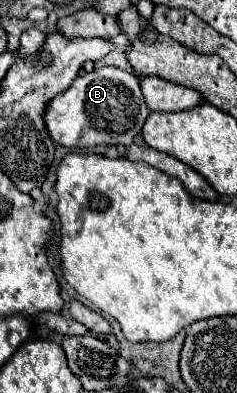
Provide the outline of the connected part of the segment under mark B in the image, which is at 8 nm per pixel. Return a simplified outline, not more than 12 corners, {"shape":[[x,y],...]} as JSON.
{"shape":[[119,67],[79,75],[45,107],[69,149],[129,147],[149,109]]}

